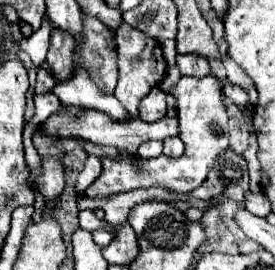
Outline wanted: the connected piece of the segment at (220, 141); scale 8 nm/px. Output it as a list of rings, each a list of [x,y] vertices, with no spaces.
[[[182,76],[172,88],[172,96],[178,102],[178,120],[180,120],[180,140],[186,144],[186,152],[180,158],[150,158],[142,160],[138,158],[138,164],[132,164],[128,160],[108,160],[102,158],[102,174],[100,178],[84,192],[90,198],[106,198],[118,192],[134,190],[134,188],[150,188],[150,186],[162,186],[172,188],[176,192],[190,192],[198,188],[208,172],[212,170],[216,158],[228,148],[228,116],[222,102],[222,86],[214,76],[206,78],[190,78]]]

